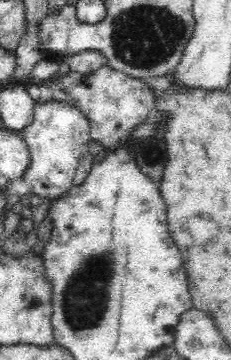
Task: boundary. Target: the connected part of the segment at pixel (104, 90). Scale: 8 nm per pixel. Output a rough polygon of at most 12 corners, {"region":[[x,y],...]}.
{"region":[[106,64],[50,86],[107,151],[149,112],[156,90]]}

